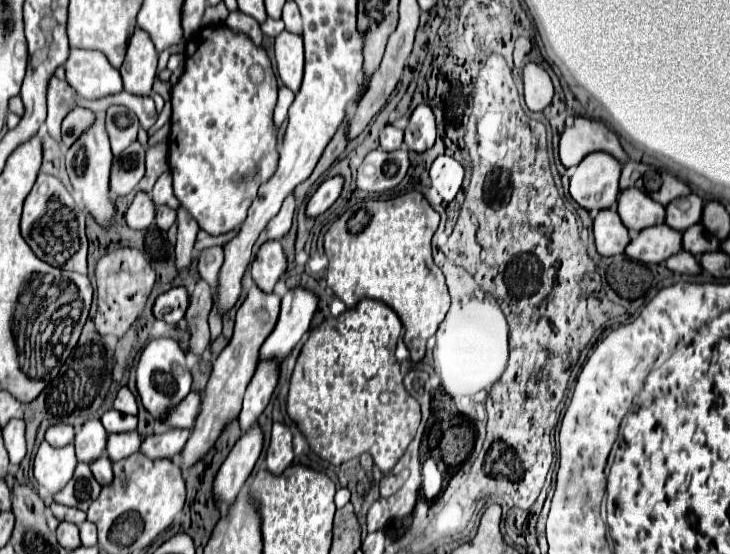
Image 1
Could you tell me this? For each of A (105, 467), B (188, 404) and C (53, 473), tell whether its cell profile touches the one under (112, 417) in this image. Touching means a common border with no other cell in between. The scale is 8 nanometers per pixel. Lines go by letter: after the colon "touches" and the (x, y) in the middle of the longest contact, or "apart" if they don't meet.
A: apart
B: apart
C: apart

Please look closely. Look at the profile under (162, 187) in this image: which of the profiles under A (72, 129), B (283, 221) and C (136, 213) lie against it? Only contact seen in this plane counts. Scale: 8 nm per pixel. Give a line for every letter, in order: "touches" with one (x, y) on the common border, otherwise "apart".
A: apart
B: apart
C: touches (152, 199)

